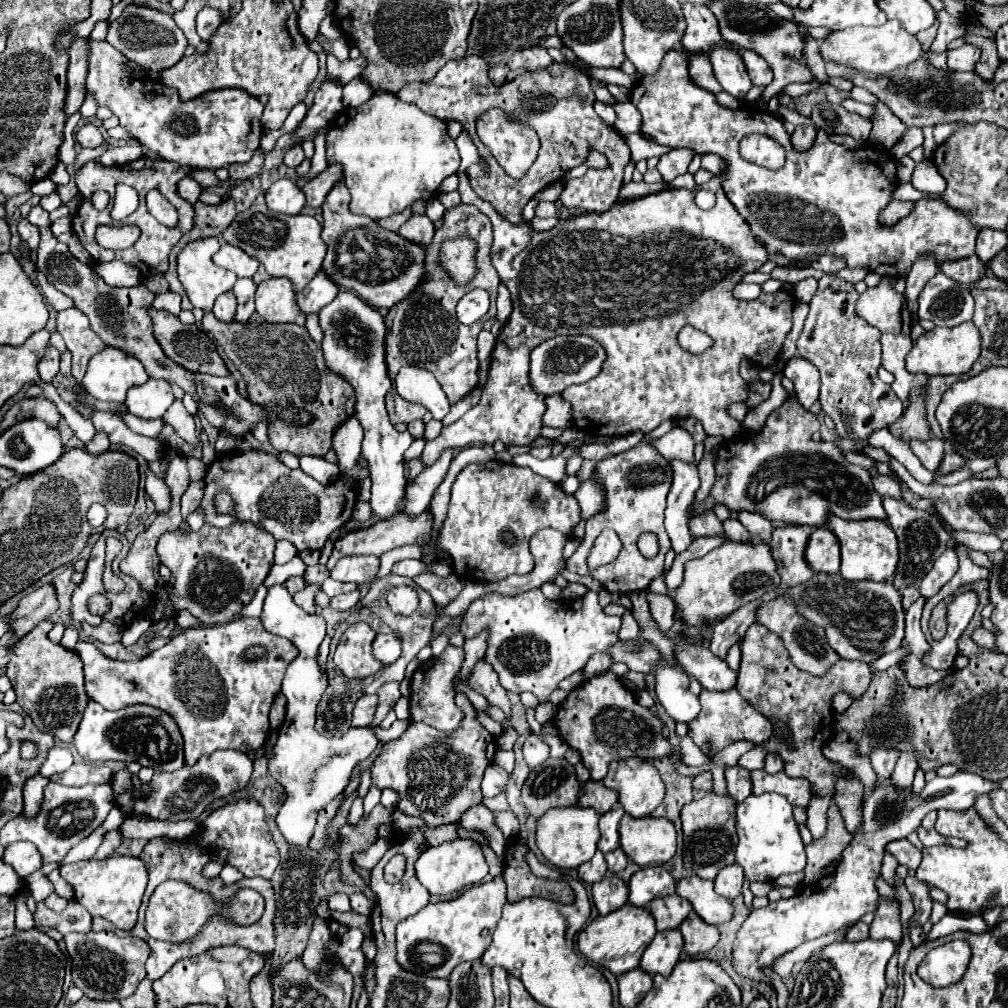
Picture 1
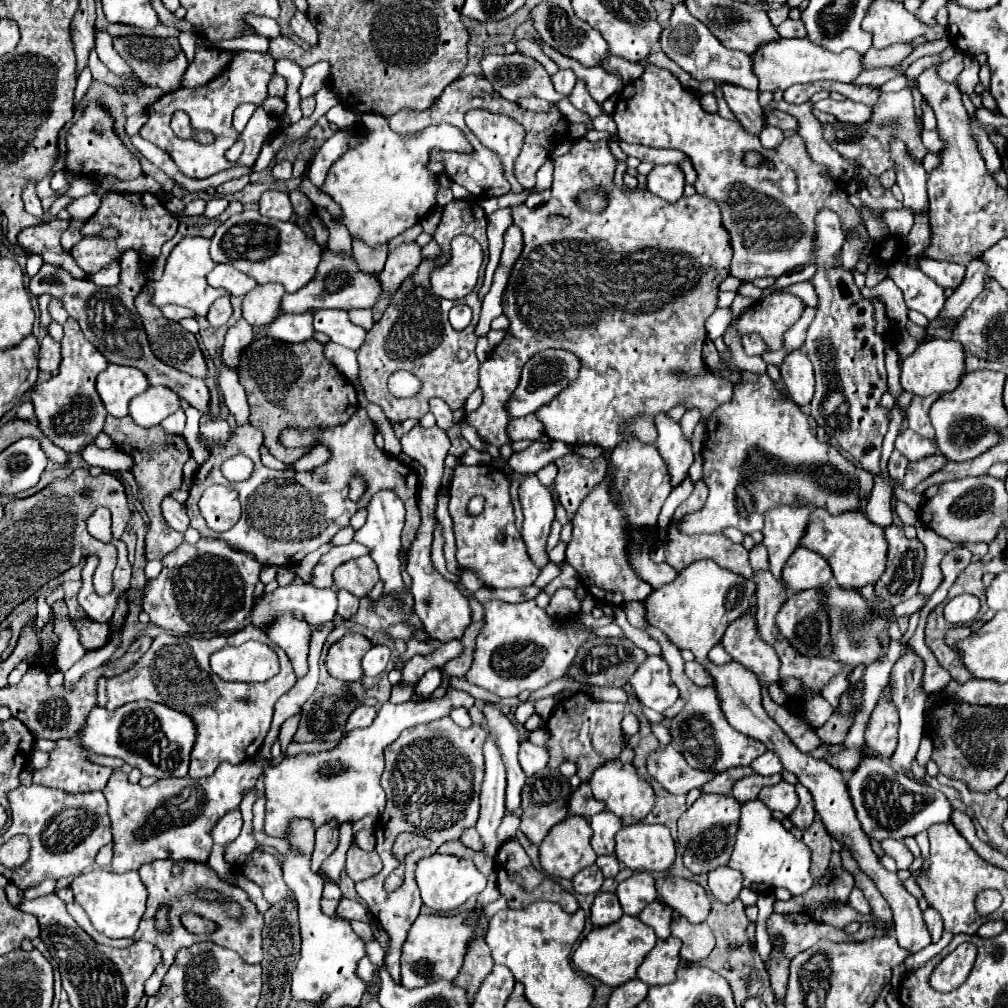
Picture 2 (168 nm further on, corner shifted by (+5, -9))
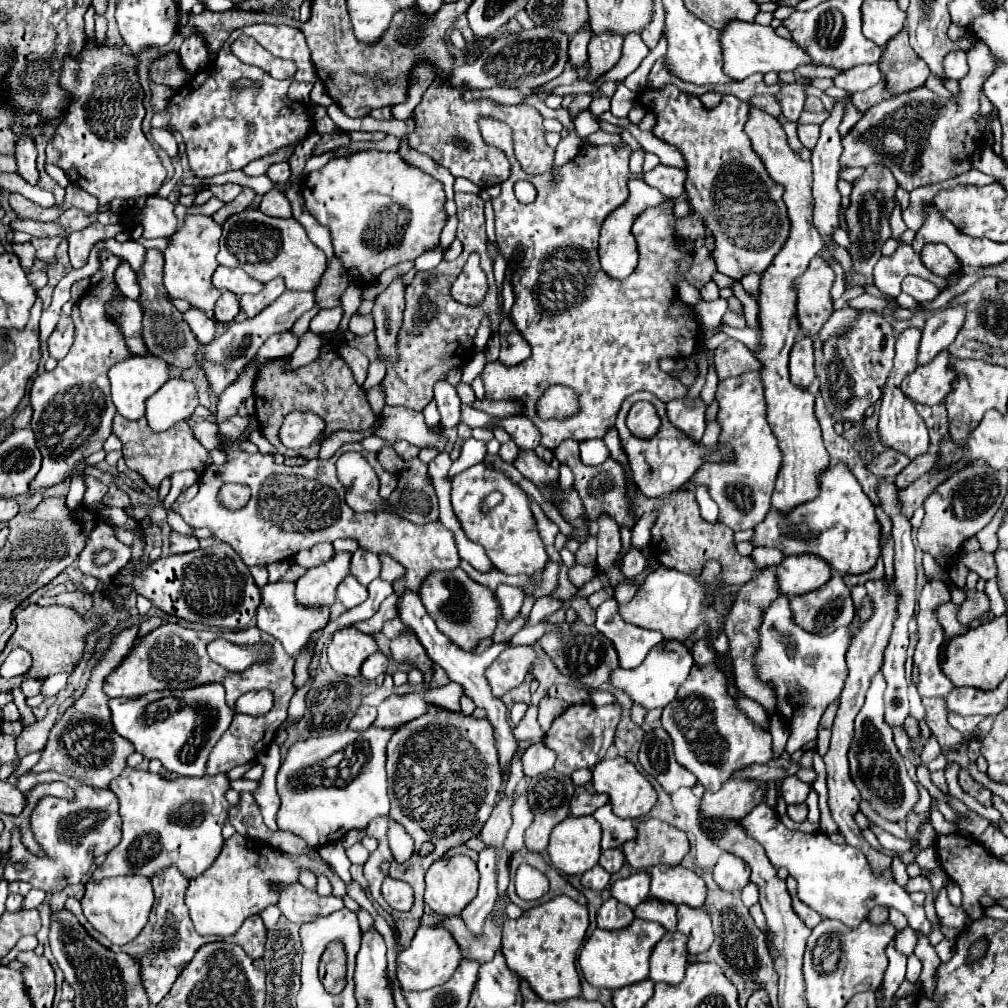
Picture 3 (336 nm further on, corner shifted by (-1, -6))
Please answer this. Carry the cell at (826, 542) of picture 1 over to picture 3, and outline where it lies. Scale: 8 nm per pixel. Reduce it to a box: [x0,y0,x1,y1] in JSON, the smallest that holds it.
[776,553,832,597]

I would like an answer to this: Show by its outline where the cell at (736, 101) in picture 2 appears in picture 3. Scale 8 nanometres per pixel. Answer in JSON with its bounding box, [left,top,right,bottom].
[746,105,830,513]

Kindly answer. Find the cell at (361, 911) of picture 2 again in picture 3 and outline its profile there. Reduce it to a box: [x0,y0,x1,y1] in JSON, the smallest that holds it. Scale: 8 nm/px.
[278,883,344,923]

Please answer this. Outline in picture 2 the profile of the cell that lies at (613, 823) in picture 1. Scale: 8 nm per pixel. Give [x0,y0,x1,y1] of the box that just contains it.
[590,810,622,856]

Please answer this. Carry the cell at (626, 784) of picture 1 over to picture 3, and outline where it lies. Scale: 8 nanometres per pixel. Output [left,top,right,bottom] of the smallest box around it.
[592,757,658,819]

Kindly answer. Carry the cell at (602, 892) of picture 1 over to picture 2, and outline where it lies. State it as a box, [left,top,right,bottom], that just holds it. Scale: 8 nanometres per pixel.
[590,892,624,926]

